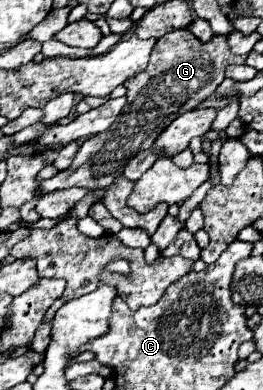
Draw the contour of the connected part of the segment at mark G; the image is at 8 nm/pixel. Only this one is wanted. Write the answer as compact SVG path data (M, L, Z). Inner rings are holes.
M187 29L173 31L161 37L151 51L147 69L125 81L127 105L121 109L115 123L107 131L89 137L79 147L69 169L39 183L33 201L19 207L21 219L29 225L41 219L35 211L35 205L45 191L55 191L59 187L85 187L89 191L97 191L109 187L117 177L123 175L123 169L129 163L129 159L149 149L153 145L153 139L157 139L157 135L177 115L181 115L181 109L183 113L191 111L197 103L201 103L201 99L205 99L205 95L211 95L217 89L217 85L225 79L225 69L229 63L241 65L245 63L245 57L233 55L229 51L227 35L213 35L207 43L199 43L199 39L195 39L195 35Z

